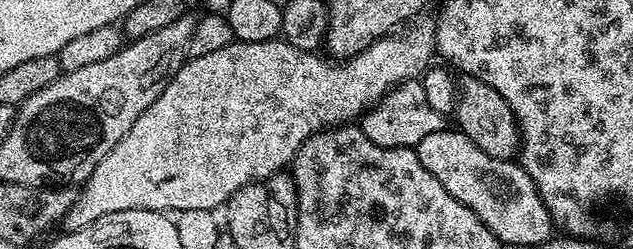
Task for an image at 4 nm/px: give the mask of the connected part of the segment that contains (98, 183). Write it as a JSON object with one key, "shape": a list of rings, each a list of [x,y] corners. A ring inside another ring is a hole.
{"shape":[[[420,16],[406,28],[370,44],[353,58],[329,60],[319,53],[299,50],[286,41],[238,42],[233,40],[218,52],[188,58],[166,88],[134,120],[130,132],[98,160],[96,171],[79,187],[76,200],[62,219],[65,231],[81,230],[110,212],[186,209],[219,211],[248,182],[258,182],[279,174],[310,136],[330,126],[343,126],[359,119],[389,90],[419,79],[429,69],[436,54],[436,27],[433,19]]]}

